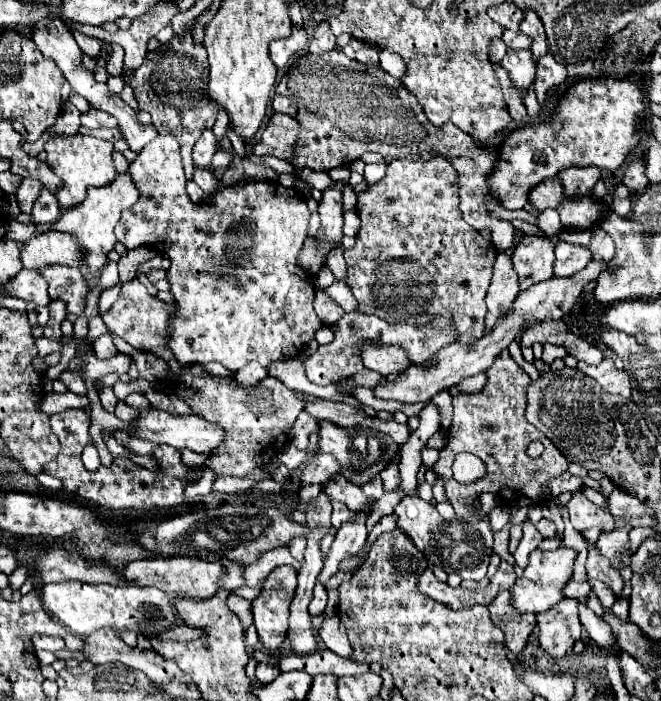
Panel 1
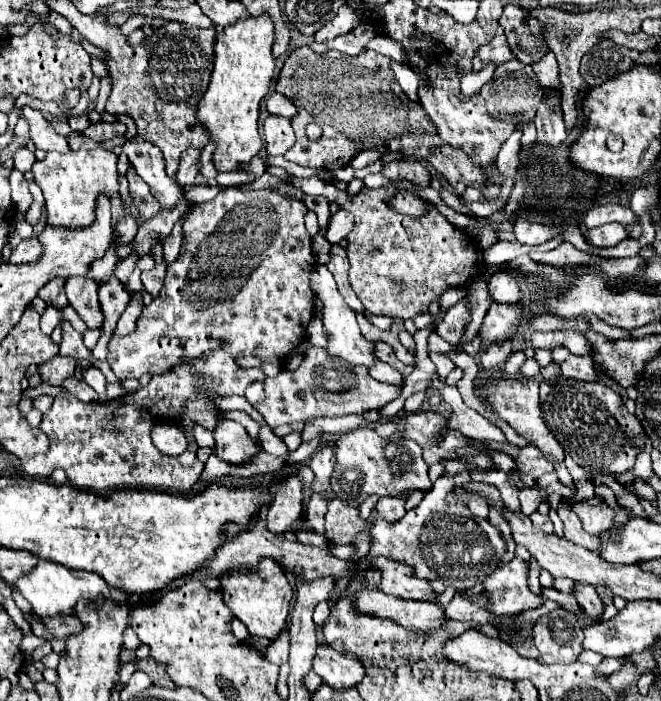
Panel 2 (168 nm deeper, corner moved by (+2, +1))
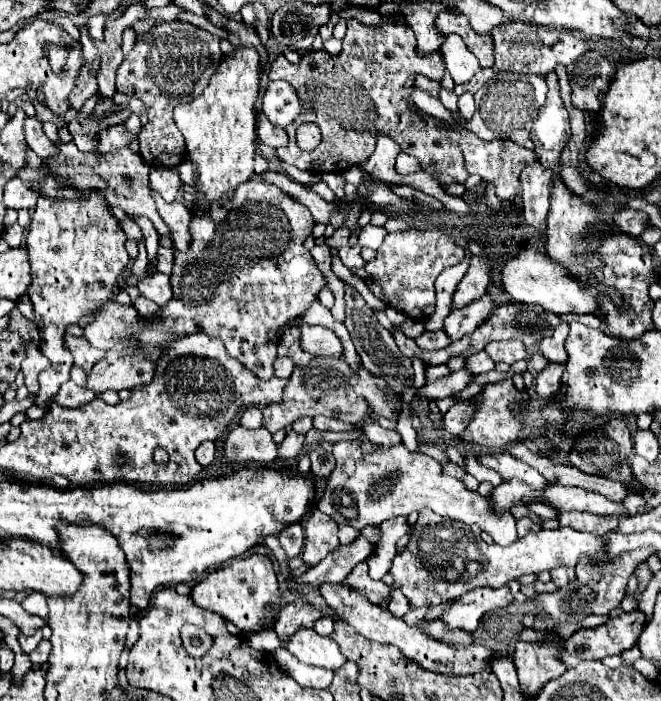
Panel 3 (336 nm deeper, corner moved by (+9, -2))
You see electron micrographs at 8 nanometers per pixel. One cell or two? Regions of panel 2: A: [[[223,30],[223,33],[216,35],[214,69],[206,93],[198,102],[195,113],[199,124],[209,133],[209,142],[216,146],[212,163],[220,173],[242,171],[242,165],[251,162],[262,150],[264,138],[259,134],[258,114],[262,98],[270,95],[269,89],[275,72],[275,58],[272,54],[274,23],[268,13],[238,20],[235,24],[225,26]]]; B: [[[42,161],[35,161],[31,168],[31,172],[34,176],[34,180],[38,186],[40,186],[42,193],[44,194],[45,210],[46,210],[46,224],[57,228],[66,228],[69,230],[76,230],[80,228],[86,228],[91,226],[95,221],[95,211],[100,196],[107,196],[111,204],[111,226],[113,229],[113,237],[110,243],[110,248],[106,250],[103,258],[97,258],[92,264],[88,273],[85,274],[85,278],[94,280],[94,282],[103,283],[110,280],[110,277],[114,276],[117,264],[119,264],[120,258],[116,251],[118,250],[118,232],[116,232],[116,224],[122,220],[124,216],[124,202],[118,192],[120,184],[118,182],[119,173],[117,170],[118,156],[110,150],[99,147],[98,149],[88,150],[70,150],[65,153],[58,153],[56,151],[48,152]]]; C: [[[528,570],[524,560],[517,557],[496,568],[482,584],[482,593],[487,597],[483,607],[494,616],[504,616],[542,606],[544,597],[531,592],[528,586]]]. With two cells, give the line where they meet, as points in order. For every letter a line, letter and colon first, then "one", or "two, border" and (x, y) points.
A: one
B: one
C: one

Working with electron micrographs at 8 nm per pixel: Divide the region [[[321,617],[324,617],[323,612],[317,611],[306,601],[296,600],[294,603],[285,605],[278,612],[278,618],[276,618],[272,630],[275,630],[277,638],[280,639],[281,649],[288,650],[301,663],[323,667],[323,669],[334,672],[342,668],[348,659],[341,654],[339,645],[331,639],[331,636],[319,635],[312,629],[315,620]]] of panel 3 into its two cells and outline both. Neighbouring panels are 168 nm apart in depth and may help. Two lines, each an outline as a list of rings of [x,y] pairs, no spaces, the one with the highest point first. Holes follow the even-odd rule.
[[[296,600],[285,605],[278,612],[276,623],[272,626],[272,630],[275,630],[277,638],[280,639],[281,649],[287,650],[292,634],[302,628],[312,628],[315,620],[321,617],[324,617],[323,612],[317,611],[306,601]]]
[[[302,628],[292,634],[287,650],[301,663],[323,667],[331,672],[342,668],[348,660],[331,636],[319,635],[312,628]]]

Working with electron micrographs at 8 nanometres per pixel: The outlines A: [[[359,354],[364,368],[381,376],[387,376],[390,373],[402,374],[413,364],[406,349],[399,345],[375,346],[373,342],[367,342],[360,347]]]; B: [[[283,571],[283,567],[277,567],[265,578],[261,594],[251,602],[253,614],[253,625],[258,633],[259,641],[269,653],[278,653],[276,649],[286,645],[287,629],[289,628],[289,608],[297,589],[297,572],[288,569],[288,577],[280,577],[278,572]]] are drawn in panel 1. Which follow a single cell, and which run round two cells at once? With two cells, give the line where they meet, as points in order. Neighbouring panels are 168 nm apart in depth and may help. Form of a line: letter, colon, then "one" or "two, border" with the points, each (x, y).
A: one
B: one

